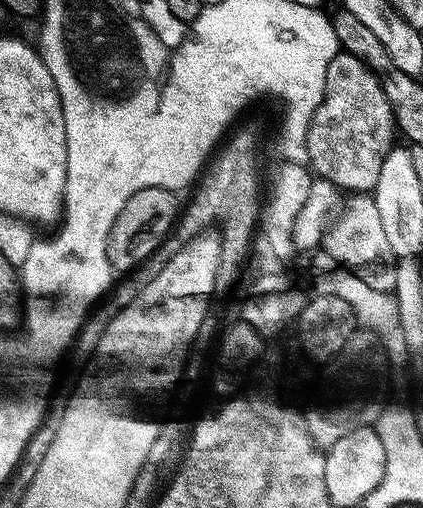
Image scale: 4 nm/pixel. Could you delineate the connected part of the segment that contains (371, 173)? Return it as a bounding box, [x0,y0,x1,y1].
[304,52,395,194]

